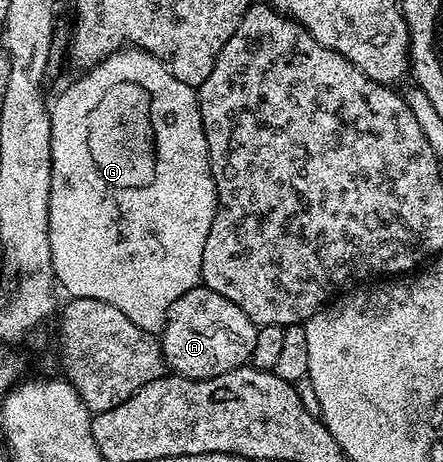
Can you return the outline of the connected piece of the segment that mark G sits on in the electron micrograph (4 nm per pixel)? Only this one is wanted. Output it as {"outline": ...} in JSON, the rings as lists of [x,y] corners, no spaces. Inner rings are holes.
{"outline":[[[125,47],[122,51],[115,51],[109,57],[97,64],[96,67],[88,67],[82,72],[83,75],[76,83],[71,83],[59,96],[56,97],[55,103],[50,104],[51,112],[51,184],[49,185],[49,253],[53,261],[53,273],[55,274],[55,282],[60,288],[63,287],[68,291],[71,299],[96,299],[97,301],[105,301],[109,305],[113,305],[117,309],[121,309],[121,313],[125,313],[125,317],[129,317],[129,321],[133,321],[133,325],[137,325],[141,329],[155,333],[162,328],[167,322],[167,310],[175,301],[185,293],[189,293],[189,289],[200,286],[203,274],[201,273],[201,257],[205,253],[205,237],[209,237],[209,225],[213,225],[213,217],[219,202],[217,201],[217,193],[215,192],[215,182],[213,181],[213,173],[211,172],[211,162],[209,161],[209,149],[205,141],[205,129],[201,121],[201,109],[199,108],[199,96],[196,88],[185,85],[185,81],[177,81],[177,77],[173,77],[173,73],[167,68],[166,63],[162,63],[157,57],[153,57],[148,51],[141,51],[137,47]]]}

